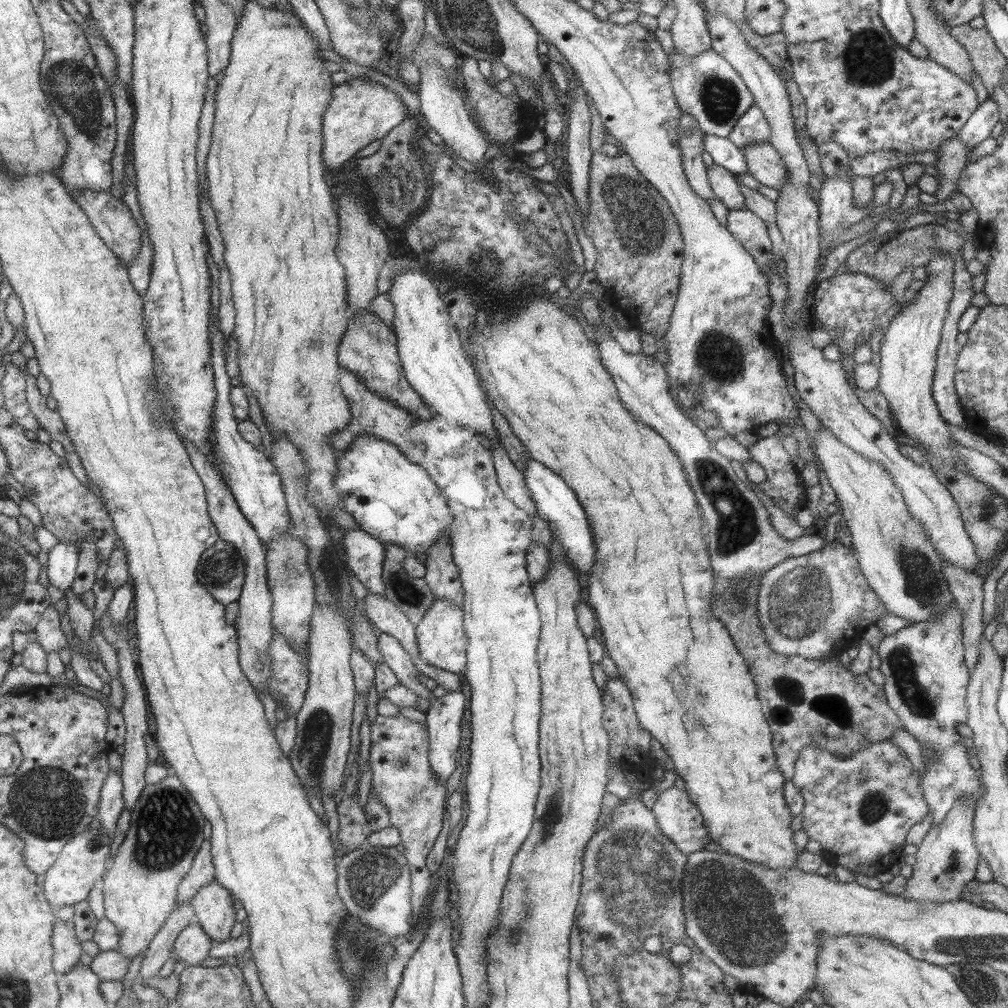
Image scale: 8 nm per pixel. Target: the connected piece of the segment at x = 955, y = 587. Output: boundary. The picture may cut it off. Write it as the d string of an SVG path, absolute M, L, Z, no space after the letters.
M941 560L941 573L959 608L964 631L964 662L971 674L979 659L979 637L984 629L981 610L984 577L981 573L965 572L947 560Z

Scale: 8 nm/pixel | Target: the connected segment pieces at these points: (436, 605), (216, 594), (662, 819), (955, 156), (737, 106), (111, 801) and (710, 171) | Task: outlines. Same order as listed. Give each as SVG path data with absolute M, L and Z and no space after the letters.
M435 599L419 624L414 626L414 637L417 653L427 665L456 675L465 670L468 641L467 634L464 632L463 607L449 603L445 599Z
M217 540L211 548L201 553L196 577L217 602L226 605L240 597L244 571L243 561L233 545Z
M667 788L650 807L661 834L683 855L704 851L704 846L710 842L703 816L687 796L685 790Z
M956 138L948 139L941 146L937 146L935 166L938 176L937 188L931 195L935 195L936 201L943 201L945 198L957 191L957 179L961 176L961 170L967 164L968 154L973 148L967 148Z
M712 48L693 57L685 57L679 51L671 49L669 66L673 66L669 82L672 83L677 106L680 106L680 112L685 112L697 120L701 133L727 138L737 119L753 105L752 94L743 84L741 77Z
M111 771L102 789L100 802L100 825L110 836L115 835L122 813L126 810L121 771Z
M712 164L707 167L706 175L713 195L727 207L727 210L746 208L744 196L739 192L739 187L728 170Z

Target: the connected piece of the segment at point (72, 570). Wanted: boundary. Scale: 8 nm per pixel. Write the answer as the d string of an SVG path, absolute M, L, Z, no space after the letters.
M59 540L48 555L47 578L64 595L75 584L79 561L80 552L71 541Z

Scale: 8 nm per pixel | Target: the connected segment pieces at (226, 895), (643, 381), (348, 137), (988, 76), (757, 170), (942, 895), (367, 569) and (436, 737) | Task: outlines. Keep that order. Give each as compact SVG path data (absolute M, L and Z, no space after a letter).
M212 881L199 889L190 903L194 910L194 921L209 938L217 943L230 938L236 917L234 898L229 890Z
M596 331L595 334L598 340L598 344L595 346L600 352L602 366L612 376L624 407L631 412L633 419L644 423L645 426L652 427L657 435L665 438L673 453L677 454L677 459L679 459L682 468L686 472L689 486L692 487L693 494L696 495L696 502L703 517L704 533L708 554L711 556L712 570L719 578L745 578L745 580L753 580L753 582L759 583L761 576L769 568L773 568L773 566L780 564L785 559L797 558L823 549L827 545L823 538L816 534L807 533L792 540L785 538L781 540L781 536L771 528L771 524L767 520L767 512L761 506L761 502L755 498L755 493L749 492L747 486L739 478L735 478L729 462L723 458L723 455L719 456L719 452L715 452L716 447L706 440L703 430L698 428L693 421L683 416L677 409L676 403L672 400L668 376L665 375L662 364L653 360L653 355L625 353L613 338L600 336Z
M350 77L340 85L333 86L333 98L328 100L327 108L321 122L323 144L321 148L322 157L325 158L325 166L329 167L331 173L337 172L348 163L354 161L354 154L358 150L365 148L372 141L383 139L393 128L396 128L408 112L401 102L399 95L379 84L371 81L367 77Z
M968 24L955 25L950 27L949 34L965 49L967 55L969 55L969 61L971 61L971 67L973 72L979 76L982 85L989 90L989 88L995 88L1001 84L1001 74L1003 74L1004 59L997 50L994 40L989 36L989 33L981 27L980 29L973 29Z
M751 143L751 145L745 145L740 151L747 162L747 174L755 178L759 184L779 192L787 179L787 168L771 143Z
M963 796L949 810L941 825L931 826L915 852L915 864L899 896L906 902L943 904L957 901L965 886L974 881L980 852L972 842L974 805Z
M361 529L343 531L343 548L346 566L361 582L363 588L377 595L384 595L385 584L381 578L385 546Z
M447 691L435 699L425 712L428 730L428 760L437 778L446 781L455 769L459 748L459 724L463 718L465 696L459 691Z

